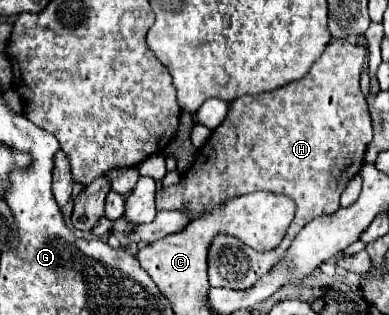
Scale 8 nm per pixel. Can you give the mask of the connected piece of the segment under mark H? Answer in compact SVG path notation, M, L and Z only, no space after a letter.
M332 38L326 46L324 54L312 64L310 72L294 80L286 86L280 86L272 92L262 92L254 96L240 96L238 100L228 104L228 116L226 120L210 134L210 138L204 142L204 146L198 150L196 160L188 168L188 172L180 178L178 184L172 184L168 188L156 190L156 208L158 210L184 210L192 212L192 220L214 212L220 204L250 194L254 190L268 190L290 196L298 210L296 216L284 236L284 242L270 252L258 252L250 246L242 244L234 236L218 234L214 236L208 252L208 278L210 286L218 288L236 288L246 290L254 286L254 282L264 276L290 248L292 240L316 216L334 214L340 208L340 194L344 192L346 184L360 172L364 166L364 152L368 142L372 140L372 124L370 124L370 112L366 98L360 90L360 72L362 64L366 60L366 50L358 44L350 44L348 40L336 40Z

